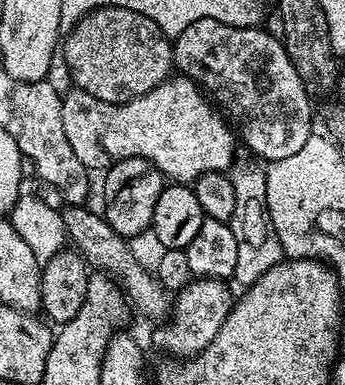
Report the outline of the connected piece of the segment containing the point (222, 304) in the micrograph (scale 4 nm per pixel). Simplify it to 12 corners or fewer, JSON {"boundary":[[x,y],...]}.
{"boundary":[[195,278],[152,340],[176,359],[215,338],[233,302],[222,279]]}

